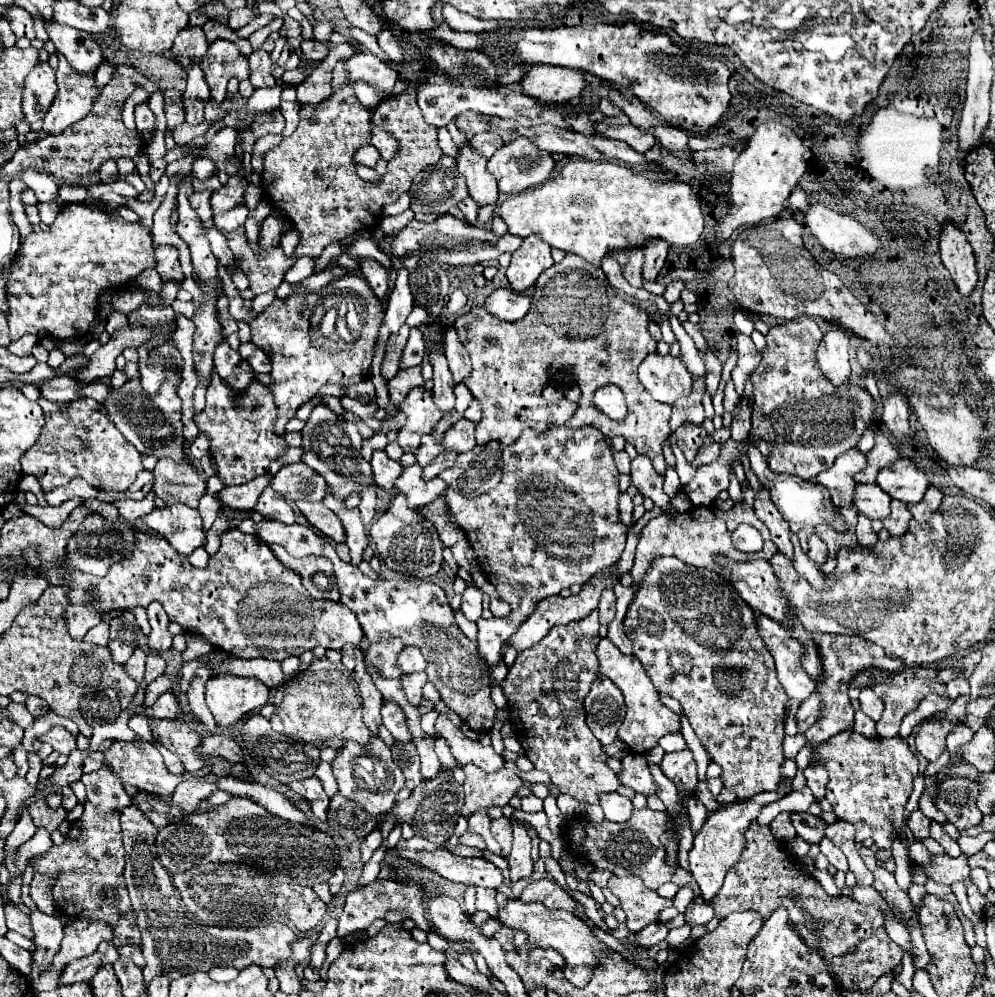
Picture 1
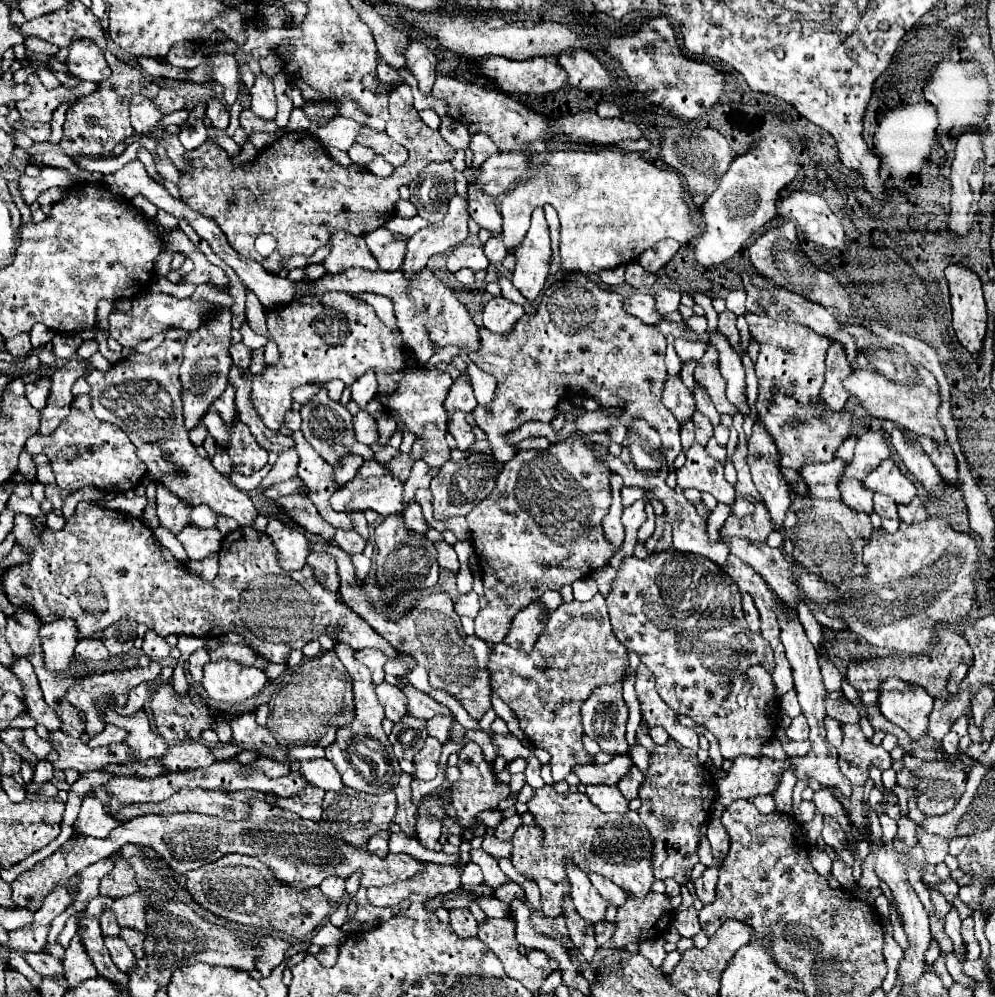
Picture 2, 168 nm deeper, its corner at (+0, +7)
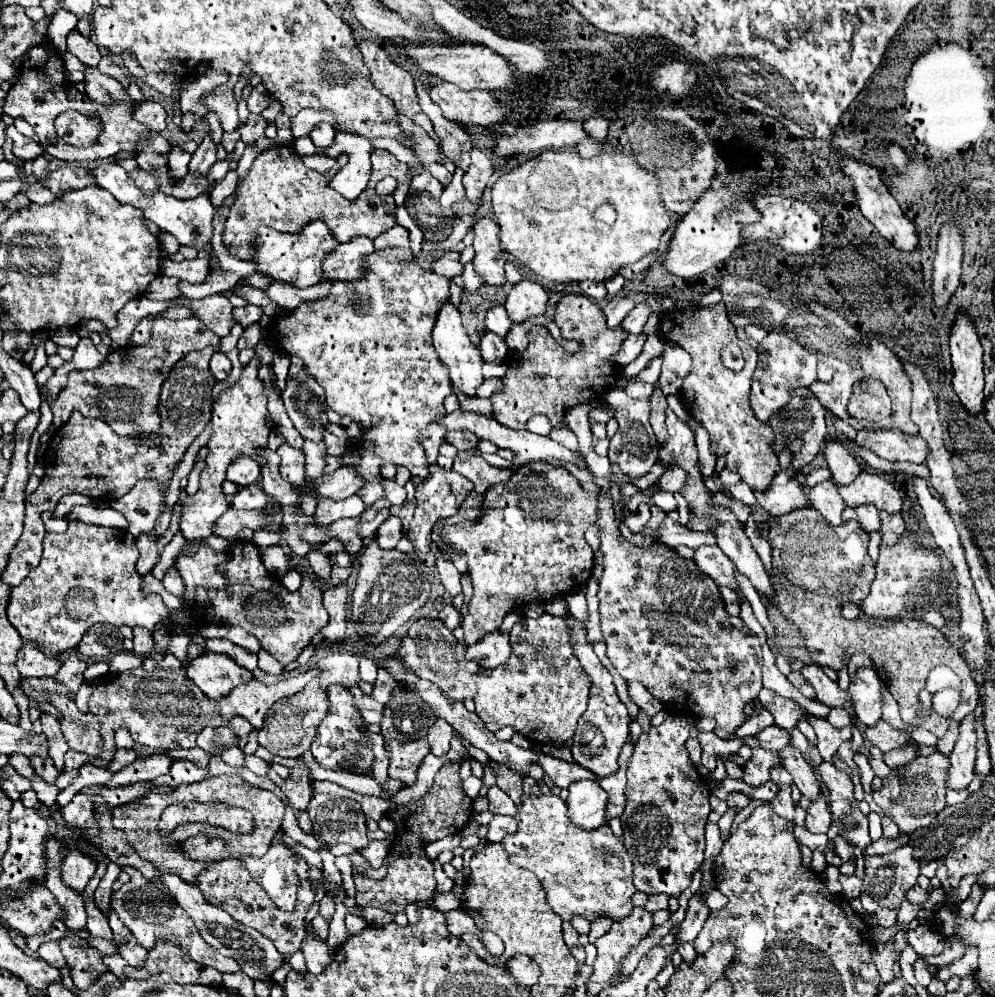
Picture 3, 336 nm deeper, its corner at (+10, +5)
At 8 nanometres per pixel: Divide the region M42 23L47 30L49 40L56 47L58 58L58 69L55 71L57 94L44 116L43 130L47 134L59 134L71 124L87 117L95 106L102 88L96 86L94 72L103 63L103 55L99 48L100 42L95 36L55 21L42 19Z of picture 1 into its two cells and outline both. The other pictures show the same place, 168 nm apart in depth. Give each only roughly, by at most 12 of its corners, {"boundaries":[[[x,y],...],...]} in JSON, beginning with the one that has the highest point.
{"boundaries":[[[55,21],[42,23],[56,51],[74,70],[103,63],[95,36]],[[57,52],[57,94],[43,119],[59,134],[87,117],[102,91],[93,72]]]}

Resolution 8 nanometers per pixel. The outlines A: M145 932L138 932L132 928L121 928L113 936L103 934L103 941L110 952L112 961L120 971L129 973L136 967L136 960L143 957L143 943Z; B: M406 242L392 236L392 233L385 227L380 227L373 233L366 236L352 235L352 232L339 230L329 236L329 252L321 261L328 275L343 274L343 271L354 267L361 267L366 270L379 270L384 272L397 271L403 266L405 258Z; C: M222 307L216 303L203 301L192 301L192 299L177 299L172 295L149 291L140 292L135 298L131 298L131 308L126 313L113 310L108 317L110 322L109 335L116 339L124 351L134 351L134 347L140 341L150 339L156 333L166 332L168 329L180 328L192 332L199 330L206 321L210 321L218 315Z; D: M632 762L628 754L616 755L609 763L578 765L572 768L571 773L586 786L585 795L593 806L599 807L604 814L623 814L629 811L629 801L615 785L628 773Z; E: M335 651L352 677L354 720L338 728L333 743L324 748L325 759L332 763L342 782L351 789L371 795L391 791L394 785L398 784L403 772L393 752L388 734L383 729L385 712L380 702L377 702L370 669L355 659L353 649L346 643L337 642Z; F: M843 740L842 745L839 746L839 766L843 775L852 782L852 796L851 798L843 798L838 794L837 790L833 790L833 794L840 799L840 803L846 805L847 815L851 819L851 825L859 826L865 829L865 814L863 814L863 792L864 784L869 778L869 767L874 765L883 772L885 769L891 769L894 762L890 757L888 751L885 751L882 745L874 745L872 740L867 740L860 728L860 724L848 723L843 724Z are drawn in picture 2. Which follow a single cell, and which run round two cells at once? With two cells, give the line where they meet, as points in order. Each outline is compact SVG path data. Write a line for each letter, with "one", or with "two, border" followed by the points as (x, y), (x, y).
A: two, border (119, 933), (119, 936), (137, 958)
B: two, border (365, 236), (365, 244), (376, 263), (377, 269)
C: one
D: two, border (586, 786), (596, 783), (612, 784), (614, 786)
E: one
F: one

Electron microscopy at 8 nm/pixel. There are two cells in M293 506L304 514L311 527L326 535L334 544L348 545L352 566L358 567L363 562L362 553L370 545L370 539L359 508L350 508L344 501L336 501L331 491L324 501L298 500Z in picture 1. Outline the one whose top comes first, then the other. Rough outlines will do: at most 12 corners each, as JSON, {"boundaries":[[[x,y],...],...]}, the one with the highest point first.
{"boundaries":[[[328,491],[323,503],[343,522],[352,566],[363,562],[370,539],[359,508],[336,501]],[[323,501],[293,506],[334,544],[346,542],[343,522]]]}

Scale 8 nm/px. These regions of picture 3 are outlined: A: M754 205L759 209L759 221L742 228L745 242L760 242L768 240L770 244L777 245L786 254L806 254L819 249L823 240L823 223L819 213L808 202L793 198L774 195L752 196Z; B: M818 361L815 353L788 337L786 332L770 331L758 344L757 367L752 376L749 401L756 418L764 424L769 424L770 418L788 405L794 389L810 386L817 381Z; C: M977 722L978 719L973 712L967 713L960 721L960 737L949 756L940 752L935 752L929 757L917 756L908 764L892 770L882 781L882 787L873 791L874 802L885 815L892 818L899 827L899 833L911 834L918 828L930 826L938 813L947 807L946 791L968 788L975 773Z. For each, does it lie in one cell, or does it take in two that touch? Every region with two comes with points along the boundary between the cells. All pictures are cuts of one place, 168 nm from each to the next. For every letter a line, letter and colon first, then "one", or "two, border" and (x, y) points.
A: one
B: one
C: two, border (949, 756), (949, 769), (946, 774), (947, 789)

